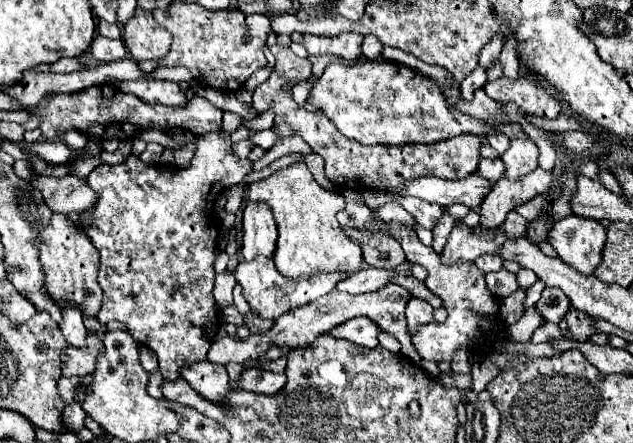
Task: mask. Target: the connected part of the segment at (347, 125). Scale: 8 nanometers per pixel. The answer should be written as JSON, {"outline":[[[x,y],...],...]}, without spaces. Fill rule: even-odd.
{"outline":[[[365,60],[353,66],[329,64],[315,82],[309,102],[317,106],[343,136],[361,144],[431,144],[461,134],[485,138],[499,132],[499,128],[483,120],[449,108],[443,92],[431,78],[403,64],[385,60]]]}

